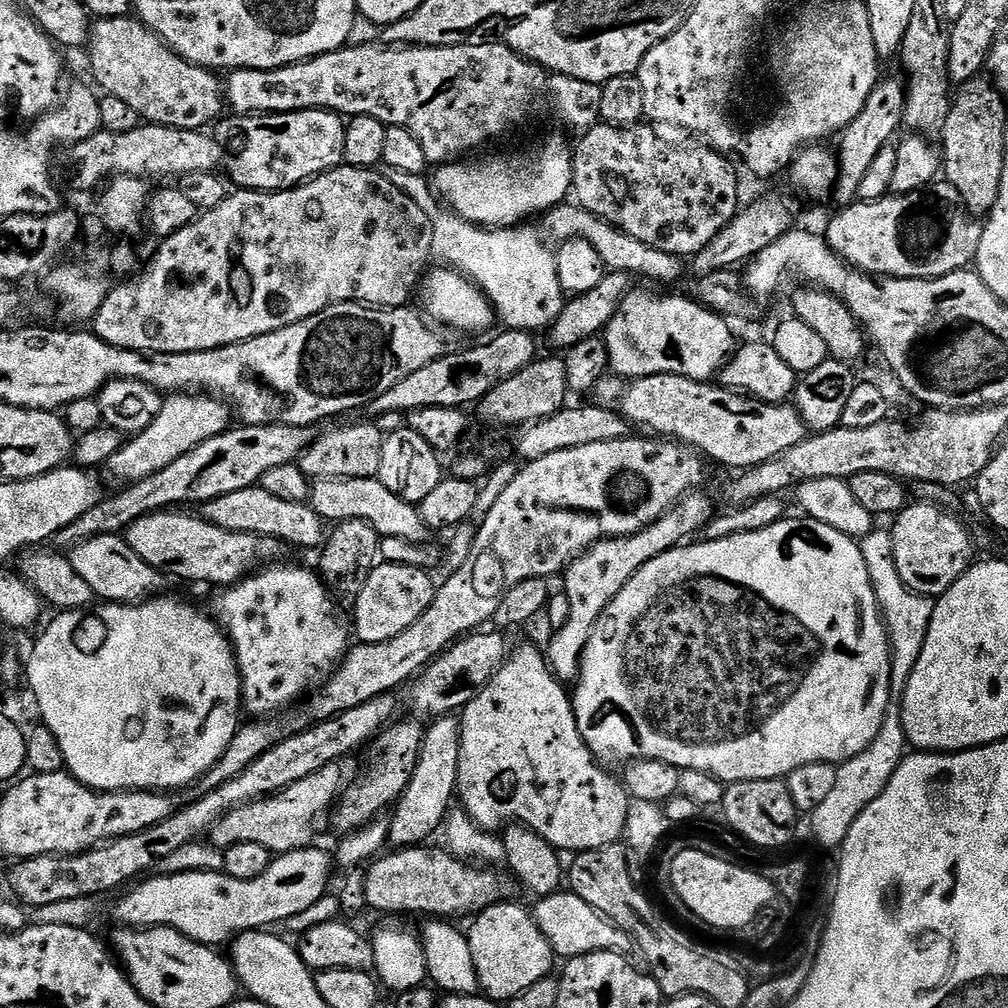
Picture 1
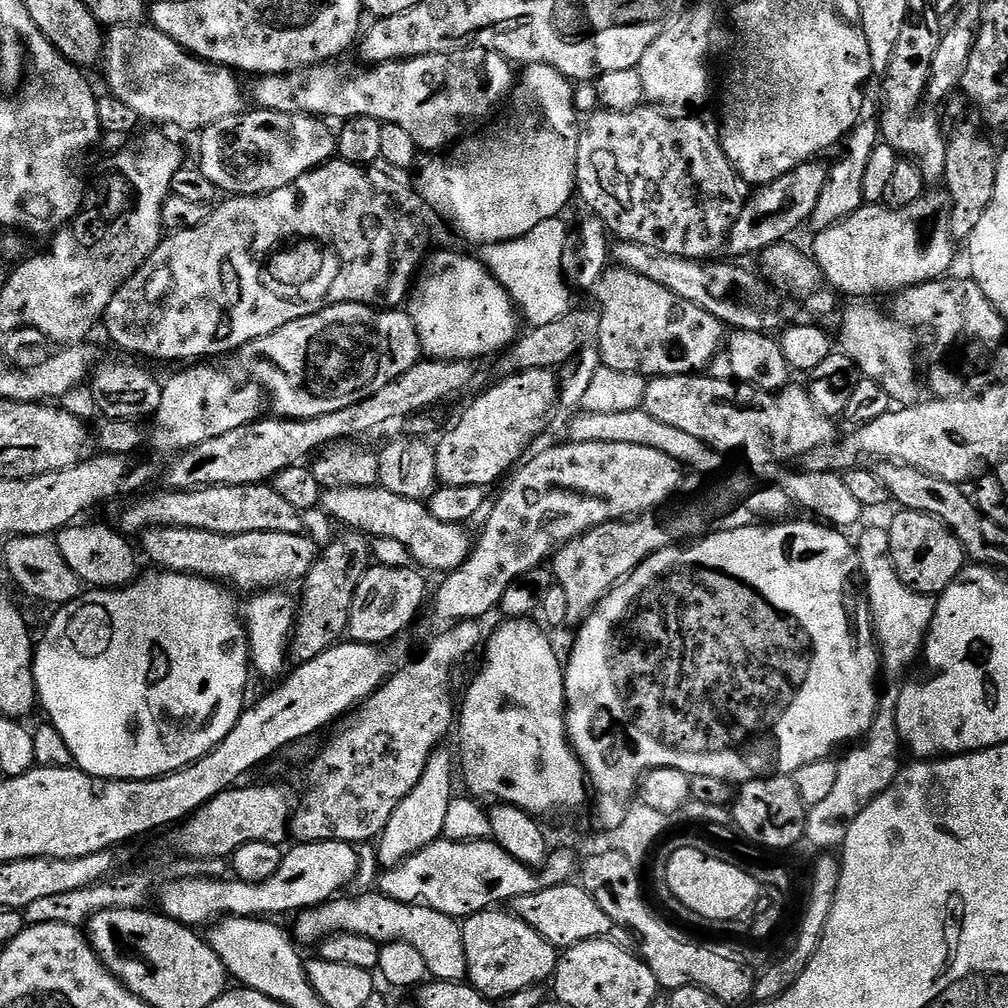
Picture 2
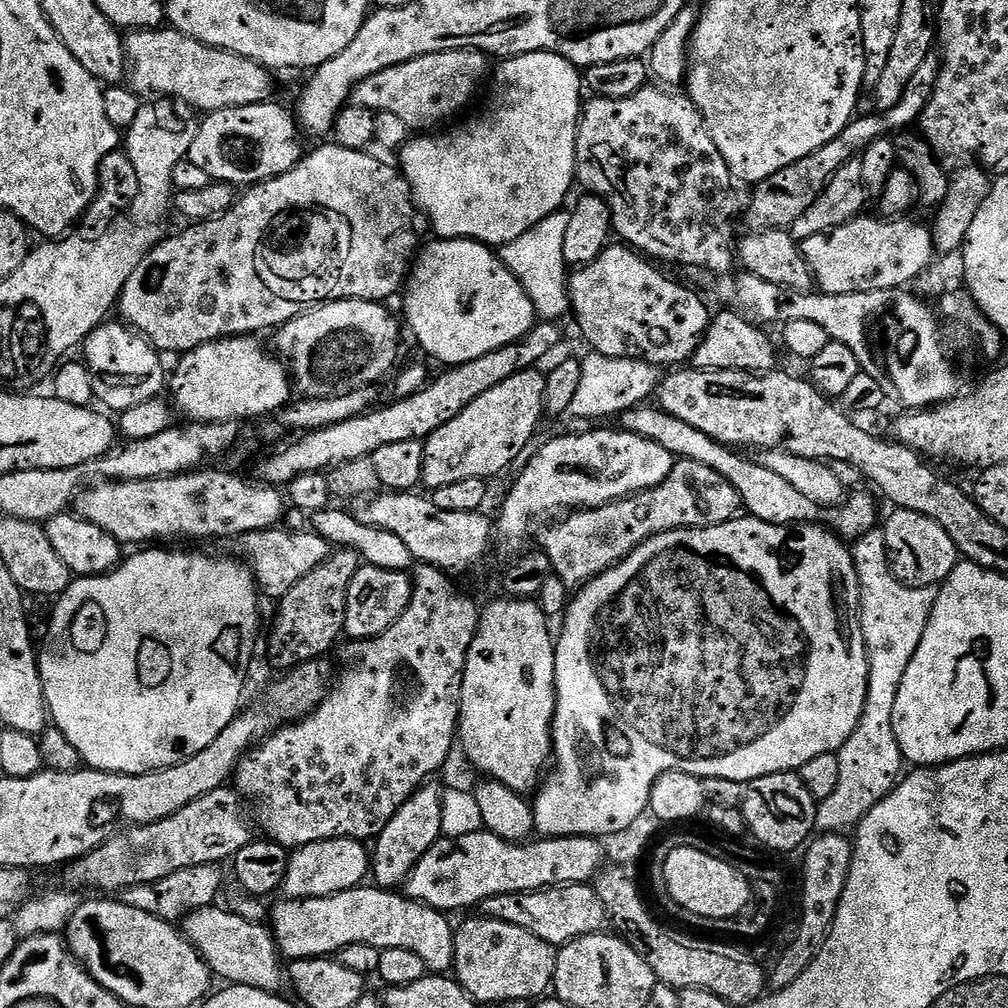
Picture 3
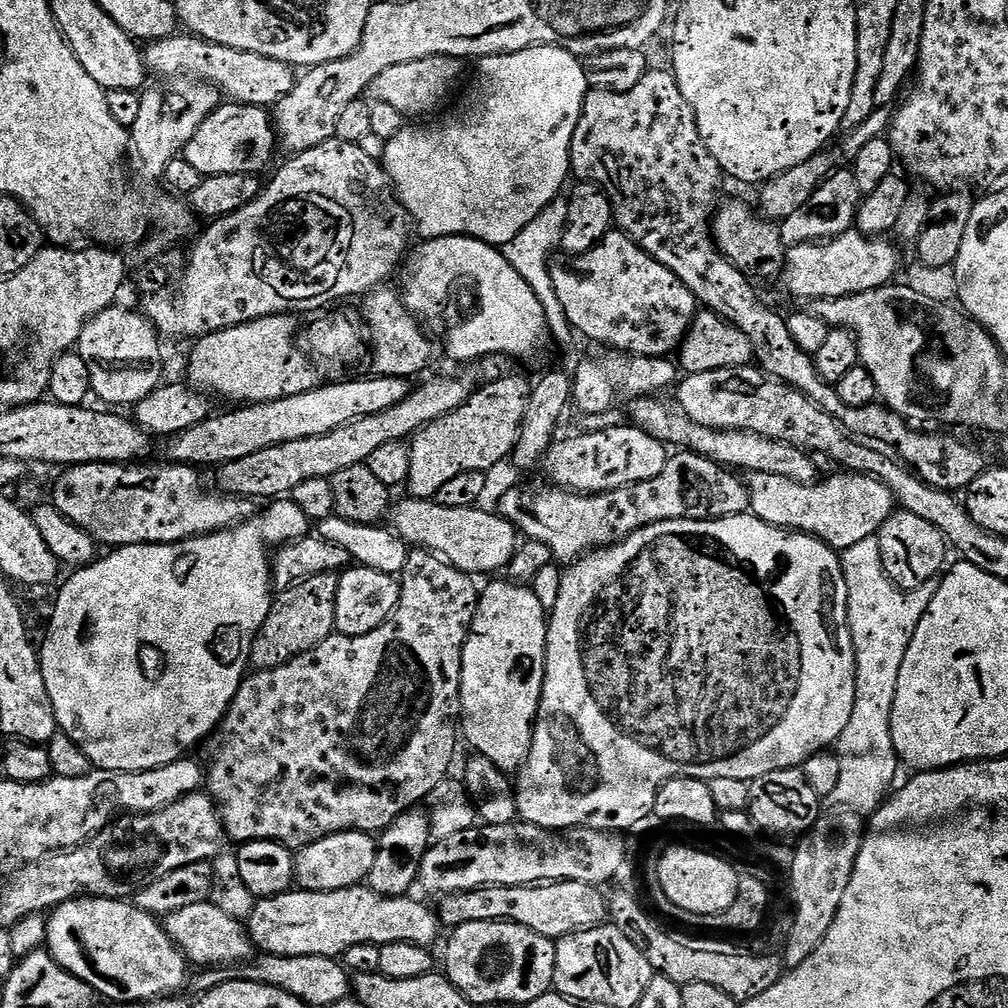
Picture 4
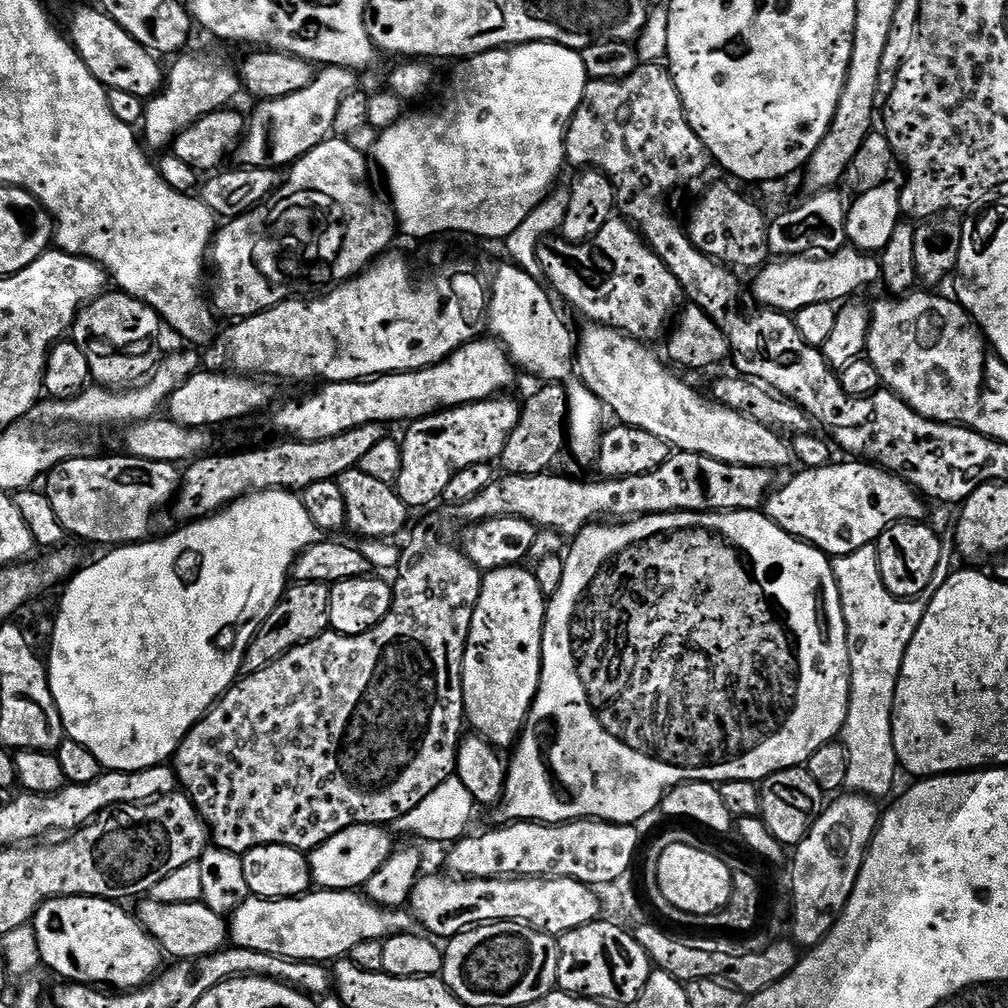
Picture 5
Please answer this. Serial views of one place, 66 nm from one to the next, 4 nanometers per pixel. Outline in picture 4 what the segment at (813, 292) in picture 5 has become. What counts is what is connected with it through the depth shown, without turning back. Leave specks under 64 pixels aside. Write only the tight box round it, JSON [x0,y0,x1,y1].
[782,230,900,300]

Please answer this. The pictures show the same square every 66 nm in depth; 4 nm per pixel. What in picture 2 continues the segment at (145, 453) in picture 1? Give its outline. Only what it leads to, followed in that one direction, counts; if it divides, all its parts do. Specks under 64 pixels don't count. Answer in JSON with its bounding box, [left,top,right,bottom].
[150,362,266,454]

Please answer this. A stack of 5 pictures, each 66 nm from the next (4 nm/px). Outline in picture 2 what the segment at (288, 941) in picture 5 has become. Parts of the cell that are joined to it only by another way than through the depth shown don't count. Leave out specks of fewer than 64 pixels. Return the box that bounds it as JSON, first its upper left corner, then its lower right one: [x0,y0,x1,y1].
[294,890,467,984]

